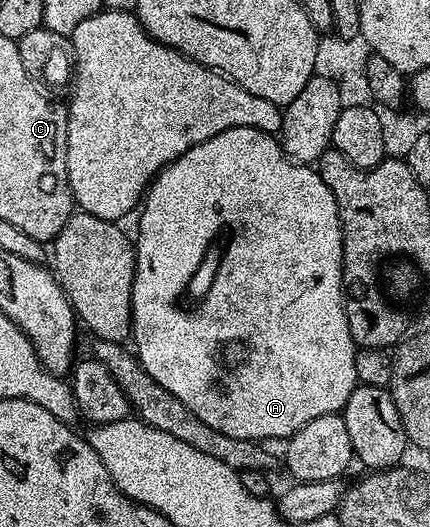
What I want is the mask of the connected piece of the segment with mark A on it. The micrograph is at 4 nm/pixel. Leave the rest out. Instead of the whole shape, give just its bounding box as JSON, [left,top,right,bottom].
[130,127,359,443]

